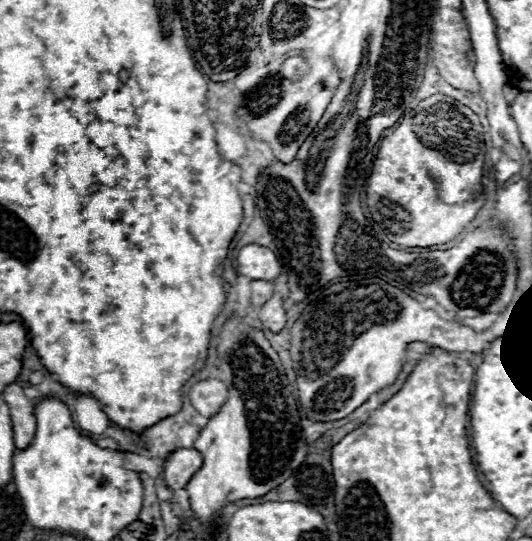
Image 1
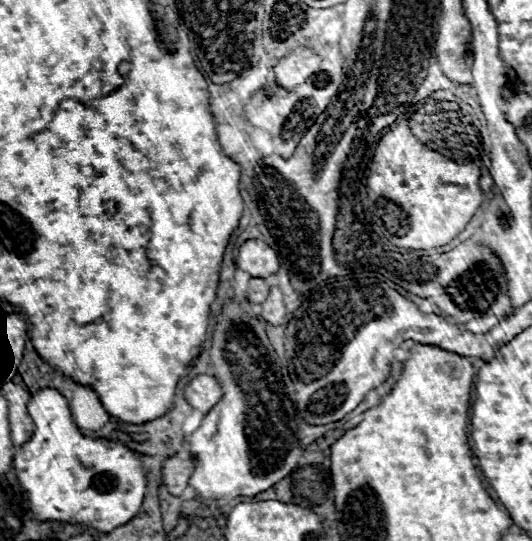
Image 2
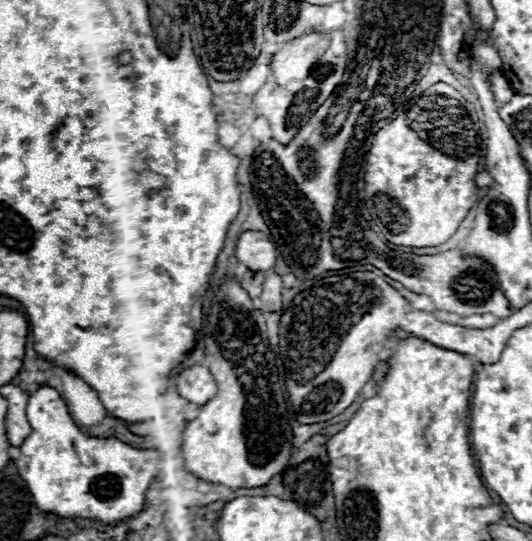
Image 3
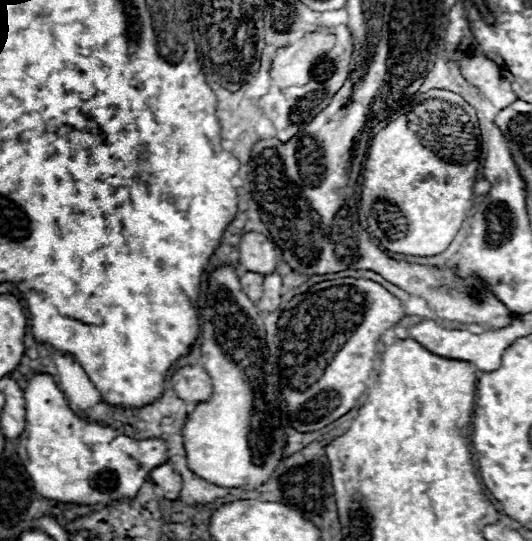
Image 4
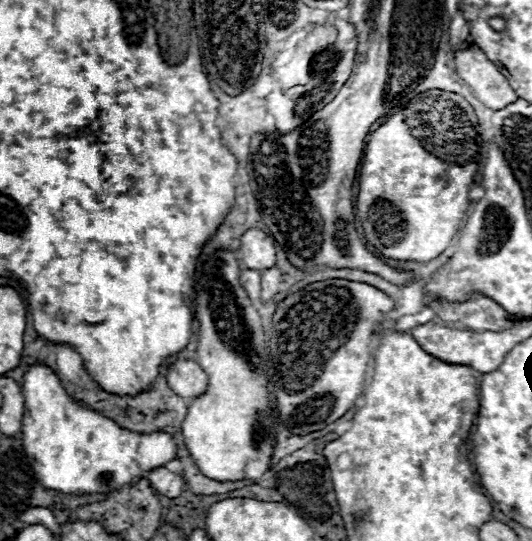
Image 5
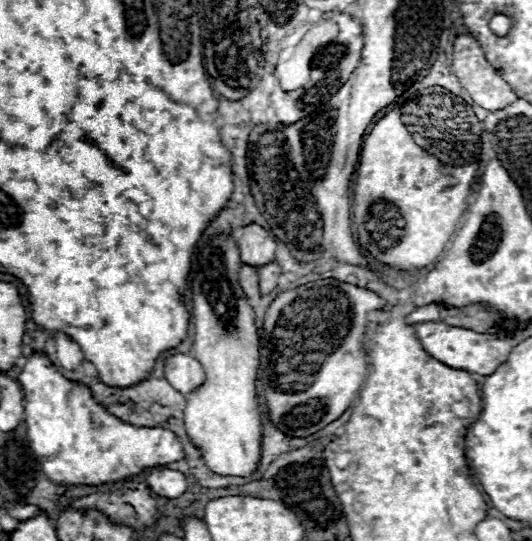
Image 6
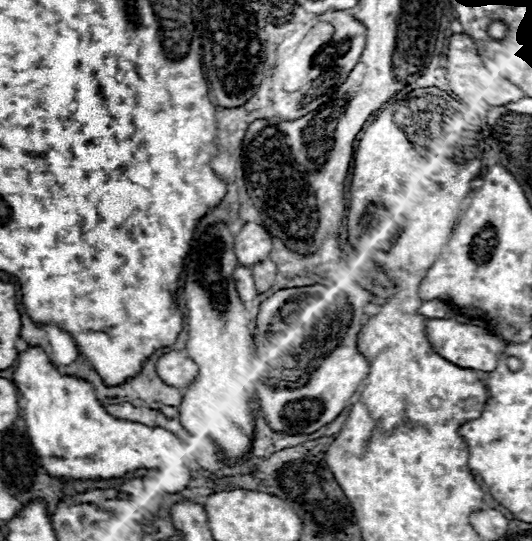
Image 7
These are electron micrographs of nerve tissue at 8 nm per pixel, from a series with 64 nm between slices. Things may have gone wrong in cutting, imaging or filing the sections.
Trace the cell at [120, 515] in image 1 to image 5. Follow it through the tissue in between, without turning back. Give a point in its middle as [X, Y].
[72, 450]

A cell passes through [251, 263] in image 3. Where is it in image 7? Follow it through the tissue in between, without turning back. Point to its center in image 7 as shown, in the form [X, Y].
[254, 244]

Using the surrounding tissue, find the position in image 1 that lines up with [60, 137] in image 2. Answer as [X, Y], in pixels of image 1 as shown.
[60, 137]

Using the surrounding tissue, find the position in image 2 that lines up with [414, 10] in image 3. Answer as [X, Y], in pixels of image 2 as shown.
[415, 15]

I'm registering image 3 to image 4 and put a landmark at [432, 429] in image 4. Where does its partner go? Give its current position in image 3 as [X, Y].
[431, 424]

